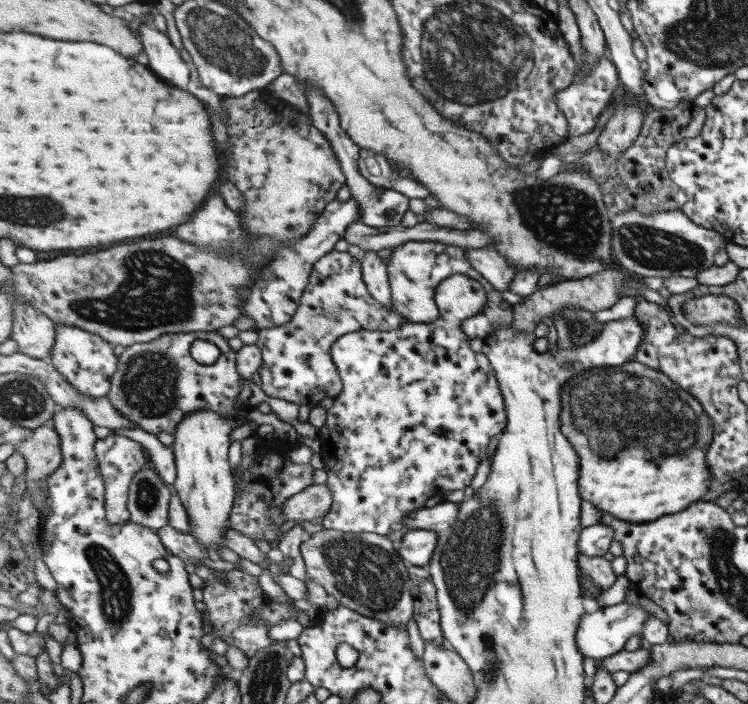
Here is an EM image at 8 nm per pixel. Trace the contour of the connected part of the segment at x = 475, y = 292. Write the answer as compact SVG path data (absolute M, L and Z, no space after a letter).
M454 275L447 278L438 286L436 292L436 302L442 311L442 320L431 324L419 322L403 321L403 326L391 332L371 332L371 330L359 330L351 332L339 338L338 342L332 347L334 362L338 364L339 373L344 383L343 393L335 399L334 405L328 410L326 423L319 430L320 441L329 446L327 452L331 452L327 460L328 485L334 495L334 506L331 512L321 519L323 528L333 528L347 533L375 533L387 536L395 530L403 528L405 518L427 506L427 500L438 495L443 496L452 490L464 491L471 487L475 474L482 464L487 451L487 446L495 441L507 426L507 412L505 412L505 400L501 394L496 373L492 368L491 362L484 353L475 352L471 348L471 337L461 328L463 320L471 319L485 307L487 307L487 292L485 287L474 278L467 275Z

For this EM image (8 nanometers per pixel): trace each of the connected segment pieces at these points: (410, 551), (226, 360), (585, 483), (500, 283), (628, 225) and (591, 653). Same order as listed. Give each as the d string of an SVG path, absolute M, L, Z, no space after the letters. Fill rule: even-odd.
M409 529L403 534L399 544L399 553L409 564L427 568L437 544L439 532L433 530Z
M217 331L164 334L154 341L125 347L108 398L139 428L155 435L164 431L174 437L184 417L198 410L214 410L226 418L239 415L245 406L237 405L236 399L245 379L239 377L235 364L237 352L231 350L229 340ZM195 340L217 345L222 351L221 358L211 366L196 362L191 355Z
M635 360L631 363L623 364L623 366L598 367L578 374L575 379L572 379L572 382L568 383L562 398L562 431L569 438L569 441L573 443L577 453L581 455L581 478L579 478L579 482L580 490L582 490L582 498L591 503L595 508L611 513L613 516L628 523L643 523L659 520L665 514L683 512L691 504L701 501L702 497L708 494L706 490L712 484L713 475L707 471L707 465L705 465L703 460L706 457L706 451L709 449L711 438L715 437L712 420L705 414L701 403L690 392L679 387L668 374Z
M464 248L467 260L473 264L492 285L498 290L509 290L509 284L515 279L517 268L507 262L501 252L494 248Z
M627 210L613 216L613 250L615 262L640 279L648 276L693 277L703 268L709 268L713 254L725 248L726 240L718 233L693 222L682 210L663 210L657 214L643 214Z
M625 601L601 607L593 613L585 614L578 631L578 644L581 653L585 657L591 657L598 663L609 656L621 652L625 648L625 644L633 636L642 635L645 624L647 624L645 620L649 616L653 616L653 612L645 610L641 604L627 604Z

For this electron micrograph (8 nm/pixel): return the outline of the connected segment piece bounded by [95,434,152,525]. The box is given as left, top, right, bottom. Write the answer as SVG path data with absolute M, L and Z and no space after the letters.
M113 434L107 439L97 440L95 452L97 452L99 470L106 484L107 521L113 525L127 524L127 520L131 518L128 507L130 486L134 482L135 474L152 465L149 454L141 443L121 434Z

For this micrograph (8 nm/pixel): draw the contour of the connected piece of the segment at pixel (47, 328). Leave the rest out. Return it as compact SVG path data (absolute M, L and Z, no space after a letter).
M23 297L13 303L13 310L12 338L17 342L20 353L50 360L52 348L57 342L56 322Z

